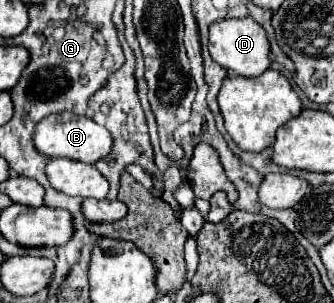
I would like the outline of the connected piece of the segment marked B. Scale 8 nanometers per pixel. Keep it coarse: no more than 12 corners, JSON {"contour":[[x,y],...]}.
{"contour":[[73,112],[35,126],[37,152],[93,164],[111,134]]}

